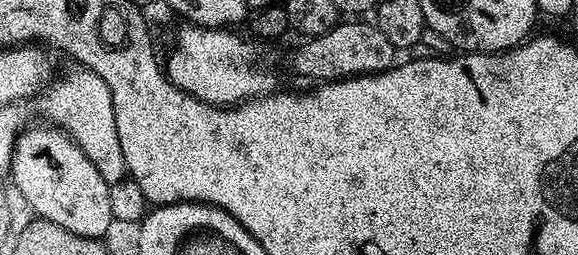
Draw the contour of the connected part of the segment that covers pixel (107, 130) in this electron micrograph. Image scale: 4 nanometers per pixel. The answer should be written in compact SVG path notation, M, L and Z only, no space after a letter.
M72 67L69 73L55 78L35 98L34 104L40 108L41 118L55 123L69 133L82 147L82 151L98 167L106 184L113 185L128 177L126 159L122 156L122 142L118 139L118 126L114 124L114 103L110 87L94 71L83 67Z

